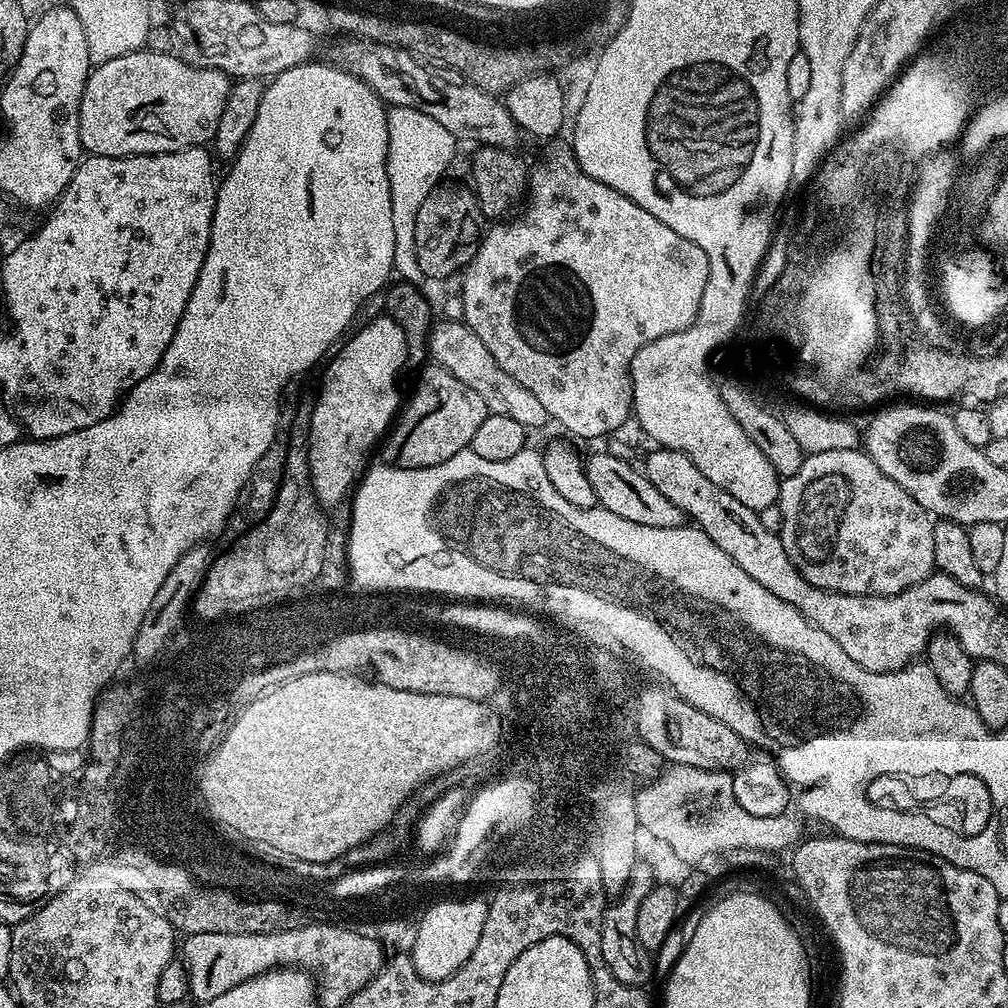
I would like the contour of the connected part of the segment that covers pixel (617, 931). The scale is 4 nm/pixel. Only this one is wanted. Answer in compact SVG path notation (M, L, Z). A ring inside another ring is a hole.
M637 863L629 879L627 888L620 896L609 903L602 918L602 958L606 958L606 966L610 966L610 974L618 978L618 982L626 982L630 986L647 985L647 980L652 976L653 953L638 942L638 906L642 906L642 898L650 894L654 886L652 872L644 865Z

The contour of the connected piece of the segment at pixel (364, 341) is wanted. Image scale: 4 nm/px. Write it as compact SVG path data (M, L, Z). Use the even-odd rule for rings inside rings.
M380 314L373 324L366 325L361 332L354 332L339 345L340 356L333 355L327 361L328 369L320 384L320 393L314 396L309 426L309 466L316 499L324 506L341 502L353 489L365 467L368 451L375 446L376 439L378 444L391 429L402 404L402 396L400 400L396 393L396 375L400 367L408 364L406 334L402 326L398 326L391 316Z

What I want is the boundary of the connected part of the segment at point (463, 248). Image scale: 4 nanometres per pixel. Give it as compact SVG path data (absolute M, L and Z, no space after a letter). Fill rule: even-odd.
M437 186L422 202L418 210L418 222L414 226L414 246L418 254L418 266L429 281L444 280L467 268L480 248L482 229L486 217L482 214L475 191L471 187L444 188Z

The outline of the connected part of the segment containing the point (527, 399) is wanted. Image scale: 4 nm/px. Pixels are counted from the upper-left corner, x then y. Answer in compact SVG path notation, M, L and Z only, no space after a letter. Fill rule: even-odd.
M458 320L439 321L432 329L428 341L429 357L437 367L445 368L458 382L470 386L482 402L486 402L489 413L506 414L506 418L514 422L522 422L522 426L529 430L540 428L544 423L549 423L549 416L546 414L546 406L522 386L522 382L514 382L498 362L494 362L494 354L486 350L486 345L474 330L470 330L467 324Z

